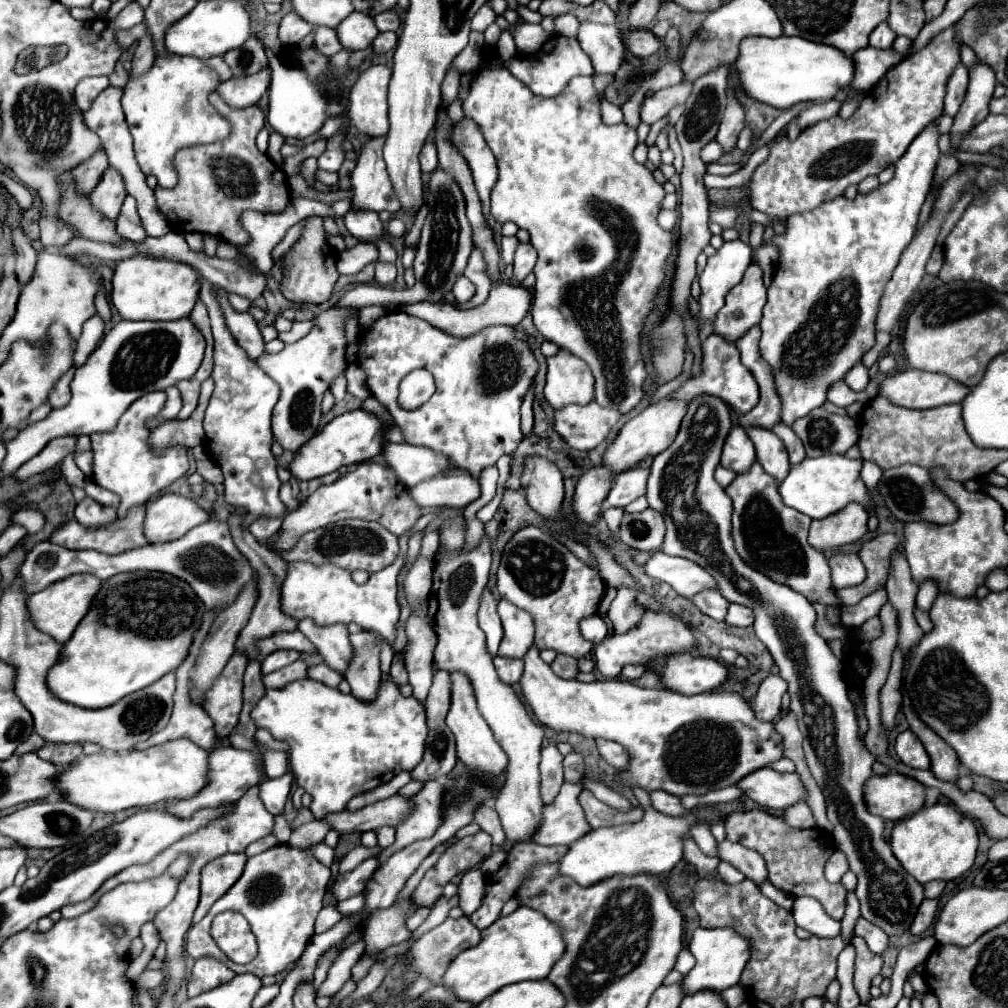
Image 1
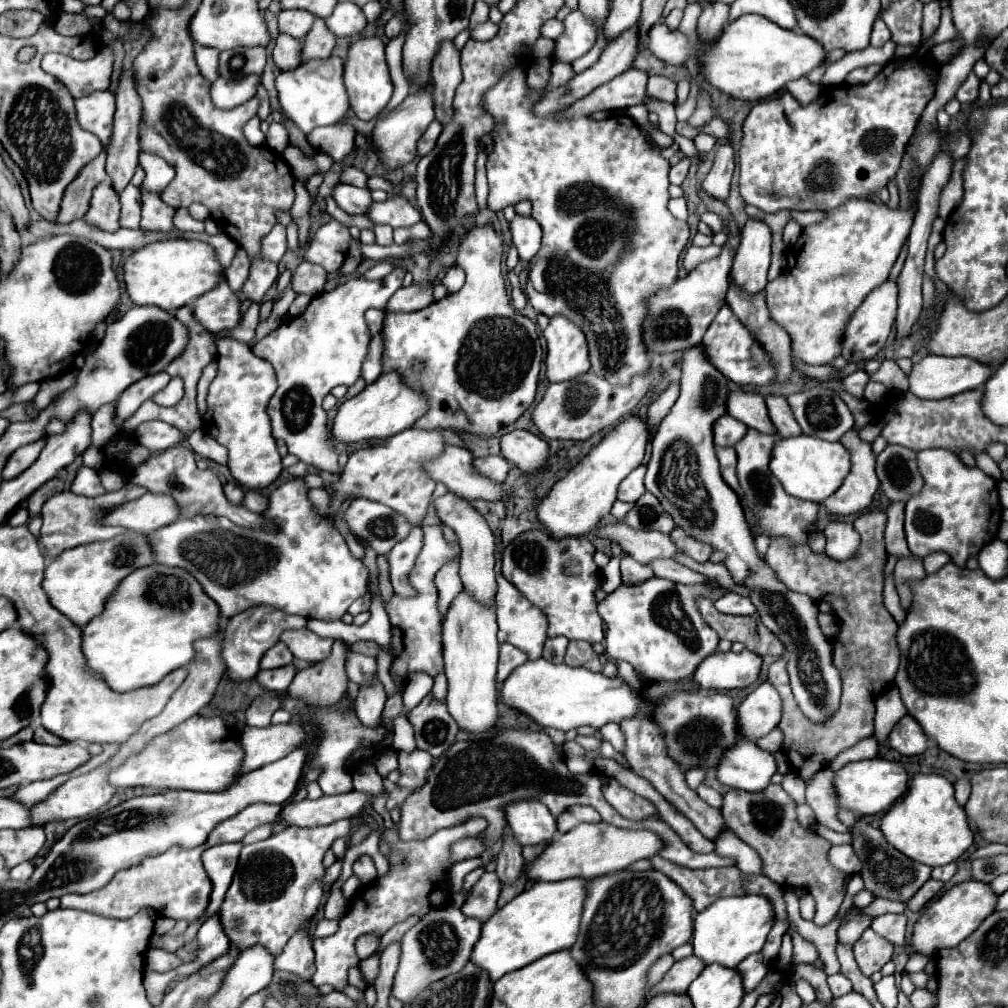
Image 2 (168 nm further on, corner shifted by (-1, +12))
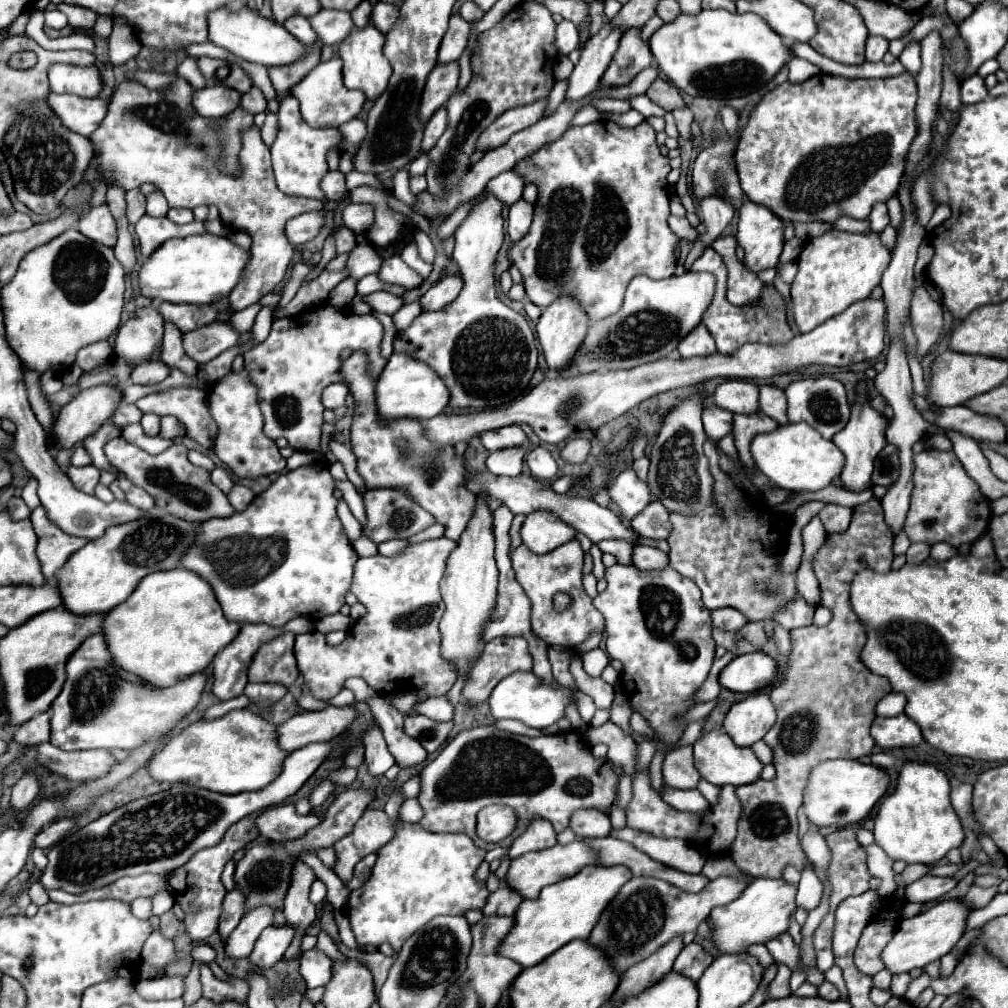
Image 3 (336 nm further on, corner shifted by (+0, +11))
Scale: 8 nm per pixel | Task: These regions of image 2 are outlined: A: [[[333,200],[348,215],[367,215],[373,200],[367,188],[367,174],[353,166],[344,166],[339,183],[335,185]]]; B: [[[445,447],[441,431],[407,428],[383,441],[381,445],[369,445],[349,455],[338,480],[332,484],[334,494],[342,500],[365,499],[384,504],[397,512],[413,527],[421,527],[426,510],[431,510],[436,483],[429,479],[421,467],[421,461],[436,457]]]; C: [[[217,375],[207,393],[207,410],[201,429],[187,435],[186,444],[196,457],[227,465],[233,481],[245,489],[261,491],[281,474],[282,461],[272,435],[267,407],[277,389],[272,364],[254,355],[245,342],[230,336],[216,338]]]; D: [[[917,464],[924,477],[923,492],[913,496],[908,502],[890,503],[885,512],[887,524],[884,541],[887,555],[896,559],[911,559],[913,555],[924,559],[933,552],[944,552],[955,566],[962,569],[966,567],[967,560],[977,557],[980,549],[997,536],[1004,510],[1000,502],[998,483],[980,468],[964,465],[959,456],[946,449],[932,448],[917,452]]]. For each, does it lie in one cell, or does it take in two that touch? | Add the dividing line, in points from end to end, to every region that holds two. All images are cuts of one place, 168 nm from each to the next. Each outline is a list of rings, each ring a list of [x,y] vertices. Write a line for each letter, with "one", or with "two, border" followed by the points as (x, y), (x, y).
A: two, border (339, 183), (348, 183), (366, 188)
B: one
C: two, border (200, 429), (206, 431), (225, 447), (227, 451), (227, 464)
D: two, border (905, 503), (903, 527), (907, 547), (912, 555)

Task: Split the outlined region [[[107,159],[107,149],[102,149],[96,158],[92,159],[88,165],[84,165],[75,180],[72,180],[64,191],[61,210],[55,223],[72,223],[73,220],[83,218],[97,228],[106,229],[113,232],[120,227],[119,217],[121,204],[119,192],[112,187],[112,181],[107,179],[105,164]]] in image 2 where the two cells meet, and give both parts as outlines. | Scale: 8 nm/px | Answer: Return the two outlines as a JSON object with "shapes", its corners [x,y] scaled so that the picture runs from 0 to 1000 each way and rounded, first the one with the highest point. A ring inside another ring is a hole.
{"shapes":[[[[101,148],[95,157],[91,158],[87,164],[83,164],[74,179],[71,179],[63,189],[61,208],[55,221],[71,221],[86,212],[92,187],[106,179],[104,163],[106,158],[106,148]]],[[[106,178],[92,187],[87,210],[82,215],[96,226],[112,230],[119,225],[119,209],[118,190],[111,186],[111,180]]]]}

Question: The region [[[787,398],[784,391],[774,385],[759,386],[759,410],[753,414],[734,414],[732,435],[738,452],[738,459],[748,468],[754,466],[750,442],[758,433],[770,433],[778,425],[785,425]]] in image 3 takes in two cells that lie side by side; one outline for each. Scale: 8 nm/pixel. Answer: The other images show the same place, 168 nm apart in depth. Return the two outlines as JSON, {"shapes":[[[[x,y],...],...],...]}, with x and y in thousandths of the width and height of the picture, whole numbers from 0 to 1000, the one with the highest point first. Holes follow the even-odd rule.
{"shapes":[[[[765,381],[754,382],[753,407],[769,416],[772,422],[781,421],[781,395],[778,388]]],[[[752,407],[747,411],[728,411],[726,432],[732,448],[732,455],[742,464],[748,462],[744,448],[744,438],[752,430],[764,430],[772,424],[769,416]]]]}

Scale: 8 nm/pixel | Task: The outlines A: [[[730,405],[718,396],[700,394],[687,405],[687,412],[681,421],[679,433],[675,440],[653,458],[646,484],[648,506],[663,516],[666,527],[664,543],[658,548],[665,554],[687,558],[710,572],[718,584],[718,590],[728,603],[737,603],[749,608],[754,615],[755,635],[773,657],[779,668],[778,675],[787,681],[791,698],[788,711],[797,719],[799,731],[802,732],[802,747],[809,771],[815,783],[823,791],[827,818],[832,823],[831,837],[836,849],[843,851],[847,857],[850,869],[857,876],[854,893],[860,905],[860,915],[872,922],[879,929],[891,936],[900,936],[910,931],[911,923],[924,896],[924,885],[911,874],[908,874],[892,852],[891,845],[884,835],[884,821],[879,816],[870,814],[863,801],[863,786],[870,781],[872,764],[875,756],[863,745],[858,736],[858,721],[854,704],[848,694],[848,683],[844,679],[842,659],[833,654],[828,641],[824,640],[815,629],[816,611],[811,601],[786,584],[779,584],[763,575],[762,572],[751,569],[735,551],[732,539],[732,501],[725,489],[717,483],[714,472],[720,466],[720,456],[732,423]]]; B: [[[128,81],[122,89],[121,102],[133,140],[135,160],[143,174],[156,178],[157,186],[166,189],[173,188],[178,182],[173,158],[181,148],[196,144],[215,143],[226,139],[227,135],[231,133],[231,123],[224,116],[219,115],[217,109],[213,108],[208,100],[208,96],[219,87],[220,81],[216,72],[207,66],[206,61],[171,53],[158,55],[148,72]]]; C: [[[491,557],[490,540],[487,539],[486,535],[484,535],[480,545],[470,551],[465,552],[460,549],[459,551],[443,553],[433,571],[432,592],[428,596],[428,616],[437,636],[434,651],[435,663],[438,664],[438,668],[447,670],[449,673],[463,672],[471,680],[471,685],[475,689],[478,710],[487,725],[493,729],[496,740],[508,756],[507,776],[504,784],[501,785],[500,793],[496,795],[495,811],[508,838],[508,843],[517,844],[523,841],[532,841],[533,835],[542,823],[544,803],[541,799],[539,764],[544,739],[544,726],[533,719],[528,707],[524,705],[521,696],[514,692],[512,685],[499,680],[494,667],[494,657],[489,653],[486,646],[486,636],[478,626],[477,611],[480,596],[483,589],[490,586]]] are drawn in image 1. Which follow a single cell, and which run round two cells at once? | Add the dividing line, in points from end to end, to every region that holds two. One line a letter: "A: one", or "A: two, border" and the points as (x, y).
A: one
B: one
C: one

